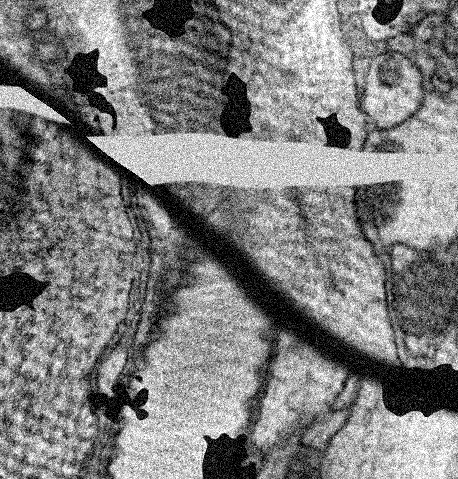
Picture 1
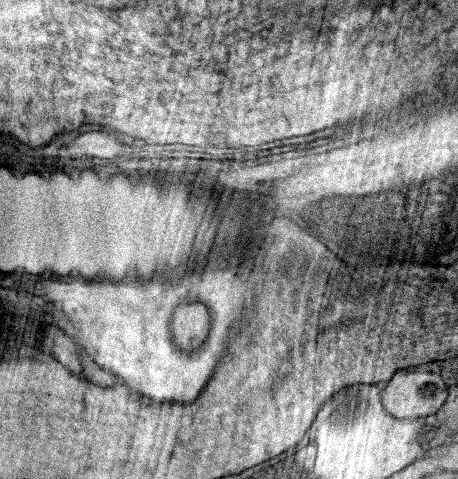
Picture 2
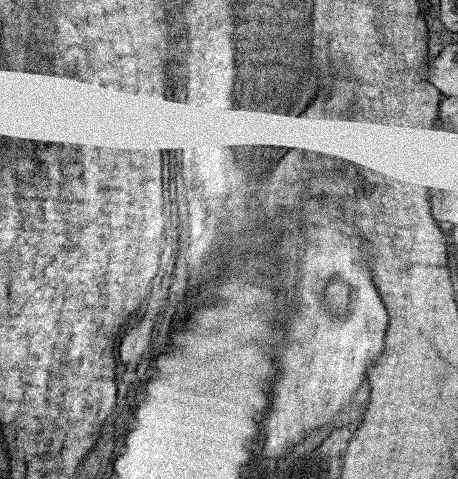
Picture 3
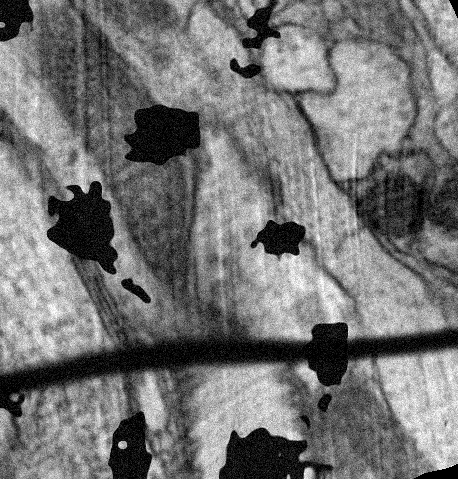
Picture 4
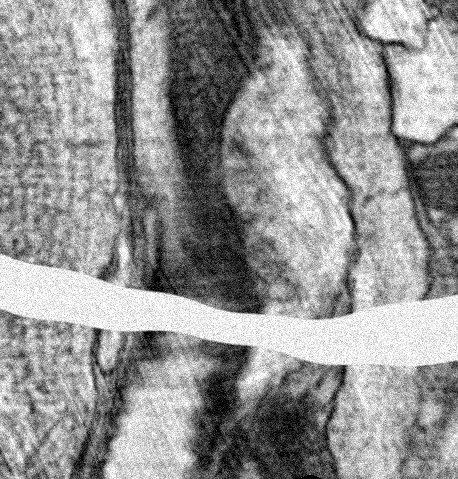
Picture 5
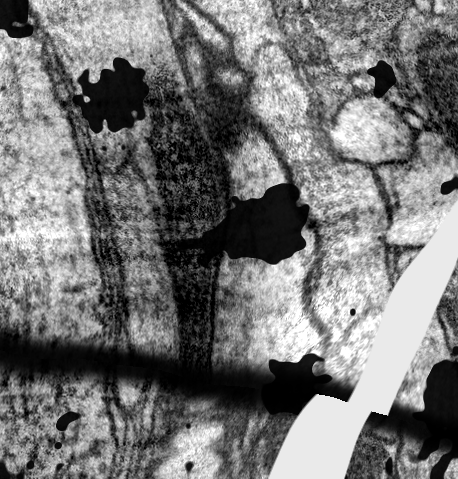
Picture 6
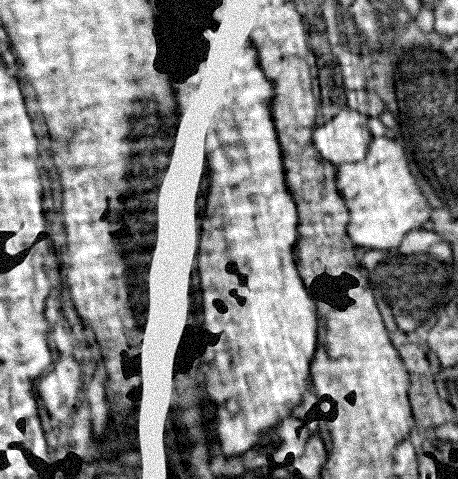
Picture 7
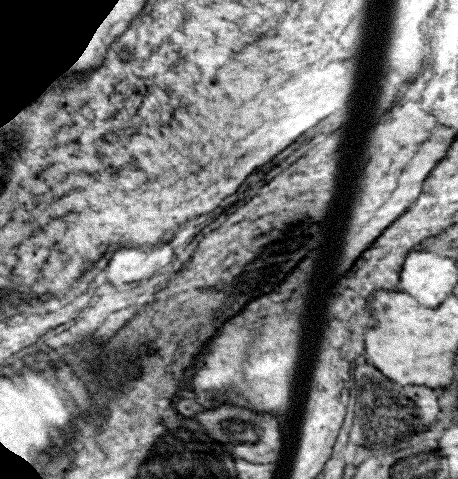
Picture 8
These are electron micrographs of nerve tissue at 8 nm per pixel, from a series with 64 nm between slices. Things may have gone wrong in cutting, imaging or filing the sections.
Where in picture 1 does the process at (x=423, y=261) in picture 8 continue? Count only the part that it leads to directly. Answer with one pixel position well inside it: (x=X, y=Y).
(x=394, y=90)

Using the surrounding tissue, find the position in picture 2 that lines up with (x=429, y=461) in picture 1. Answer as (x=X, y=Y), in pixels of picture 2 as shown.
(x=42, y=462)

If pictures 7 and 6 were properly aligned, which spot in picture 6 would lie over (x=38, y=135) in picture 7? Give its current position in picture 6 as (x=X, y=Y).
(x=85, y=169)

